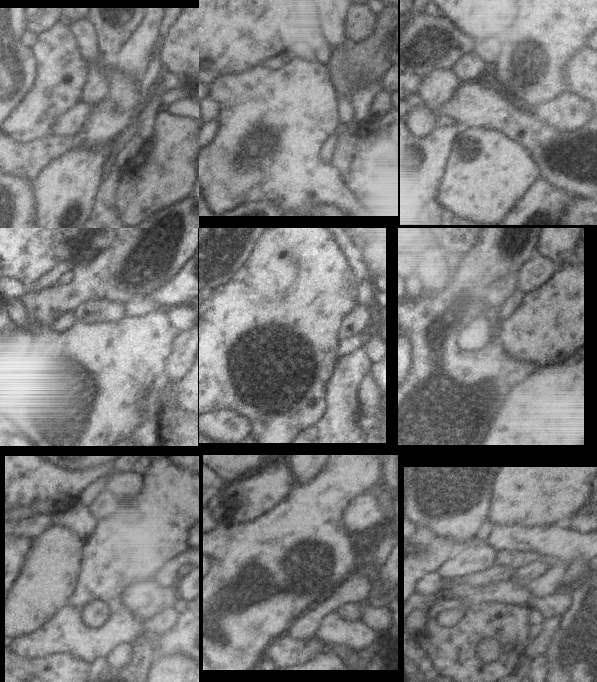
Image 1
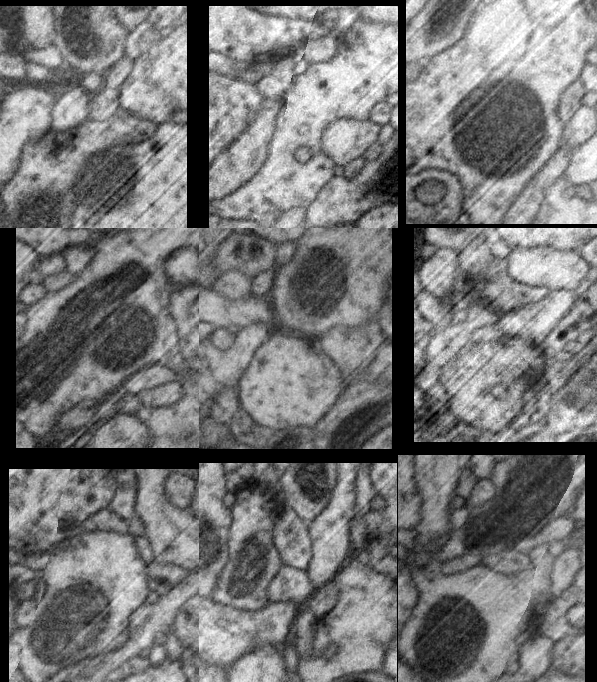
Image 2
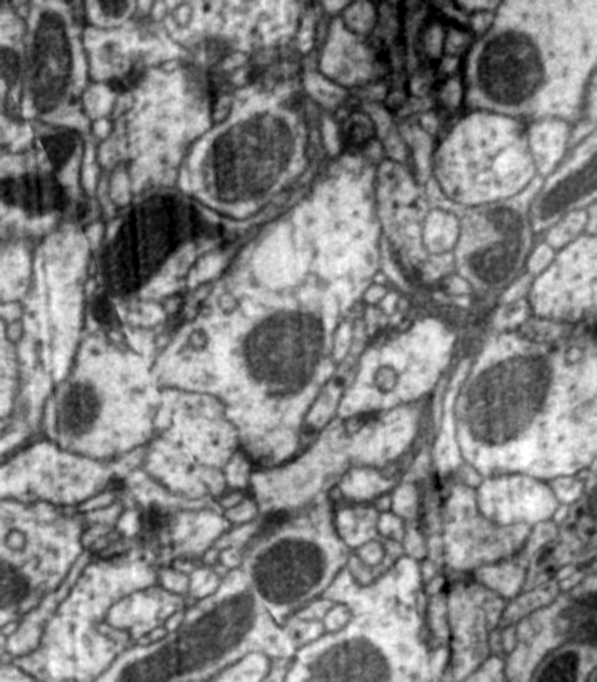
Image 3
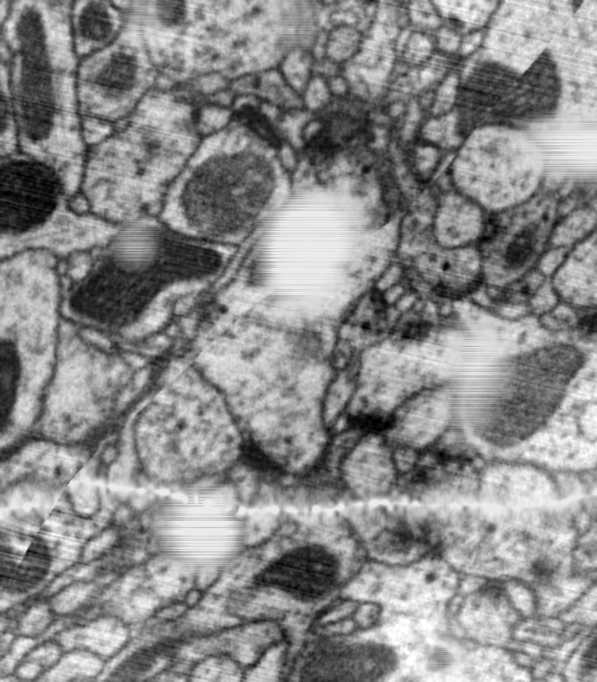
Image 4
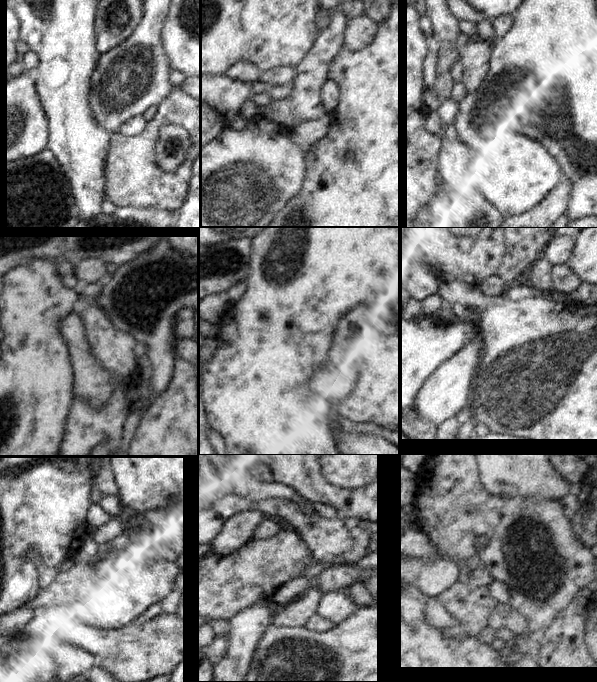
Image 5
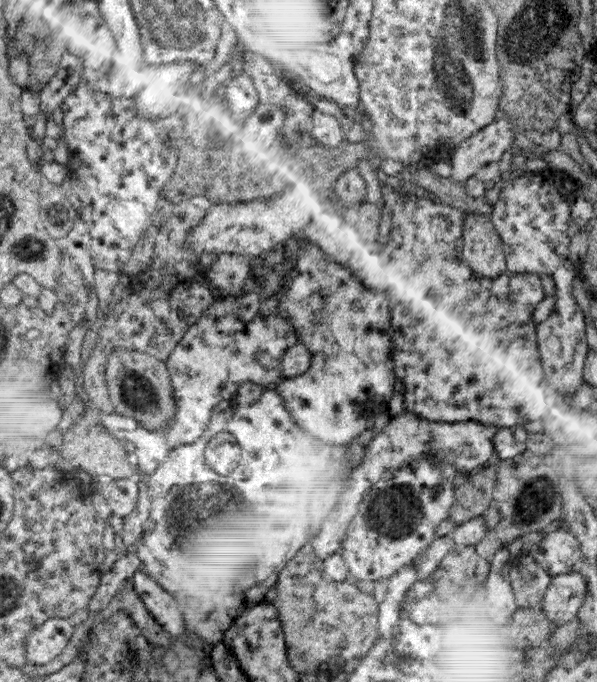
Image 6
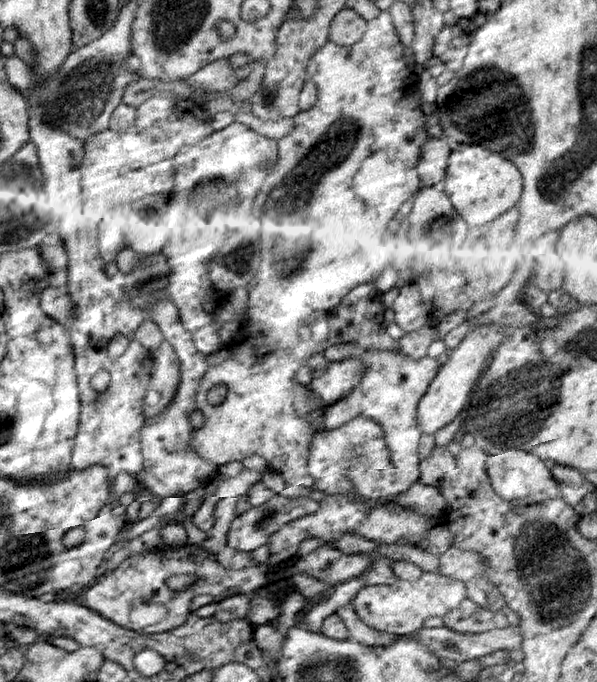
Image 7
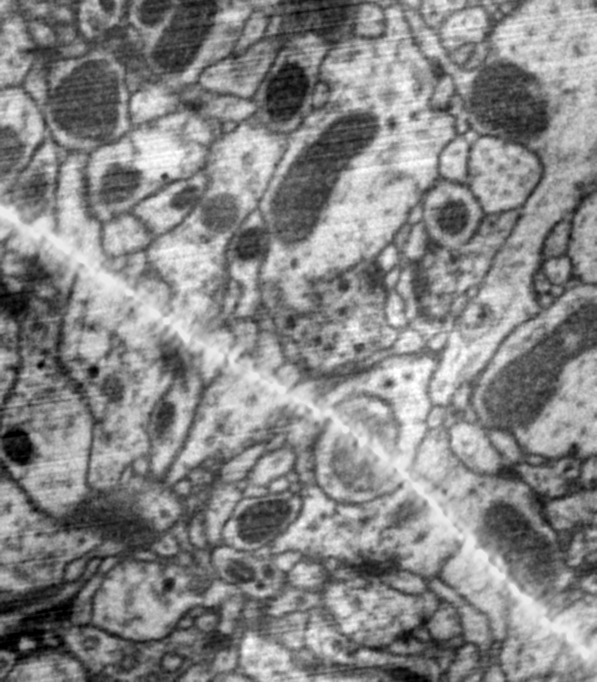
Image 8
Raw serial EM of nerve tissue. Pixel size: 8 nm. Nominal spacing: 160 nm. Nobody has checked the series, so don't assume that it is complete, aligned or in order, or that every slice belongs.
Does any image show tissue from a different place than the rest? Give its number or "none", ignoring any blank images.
6

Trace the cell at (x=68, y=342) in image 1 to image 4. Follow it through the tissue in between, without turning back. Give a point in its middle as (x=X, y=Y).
(x=78, y=400)

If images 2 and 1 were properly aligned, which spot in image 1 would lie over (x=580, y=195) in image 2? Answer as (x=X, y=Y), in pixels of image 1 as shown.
(x=358, y=426)

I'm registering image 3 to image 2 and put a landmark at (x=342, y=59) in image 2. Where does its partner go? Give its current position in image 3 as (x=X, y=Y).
(x=138, y=535)

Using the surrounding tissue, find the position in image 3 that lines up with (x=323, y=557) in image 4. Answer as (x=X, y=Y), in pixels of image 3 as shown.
(x=292, y=555)

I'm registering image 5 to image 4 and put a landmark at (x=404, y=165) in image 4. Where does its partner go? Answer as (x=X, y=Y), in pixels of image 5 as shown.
(x=428, y=160)

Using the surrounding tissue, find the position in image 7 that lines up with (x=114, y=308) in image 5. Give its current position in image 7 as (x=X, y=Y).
(x=118, y=294)

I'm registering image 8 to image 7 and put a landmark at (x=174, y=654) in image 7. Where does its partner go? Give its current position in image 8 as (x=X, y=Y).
(x=159, y=661)

